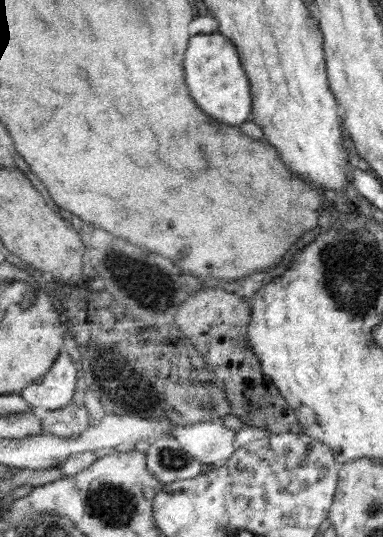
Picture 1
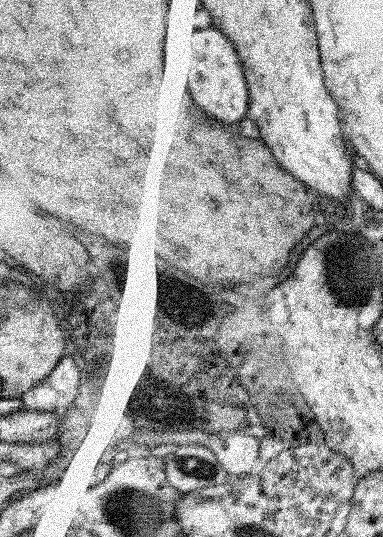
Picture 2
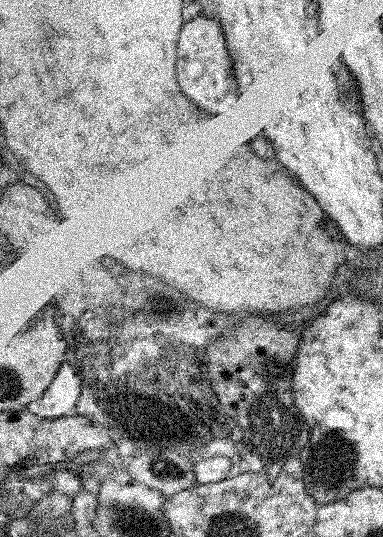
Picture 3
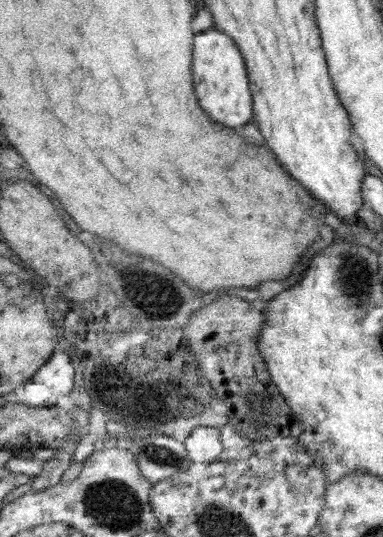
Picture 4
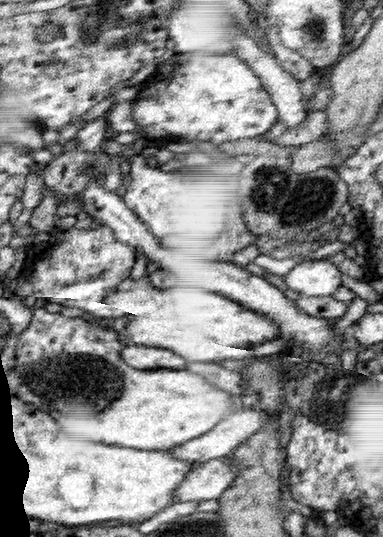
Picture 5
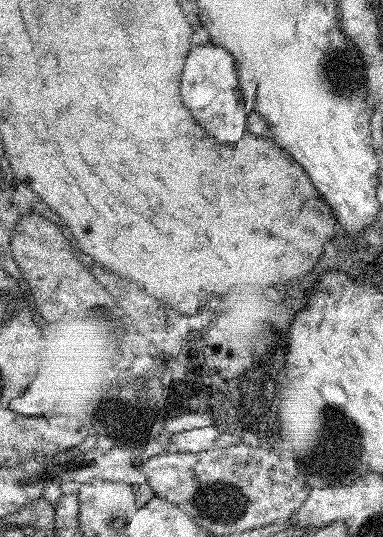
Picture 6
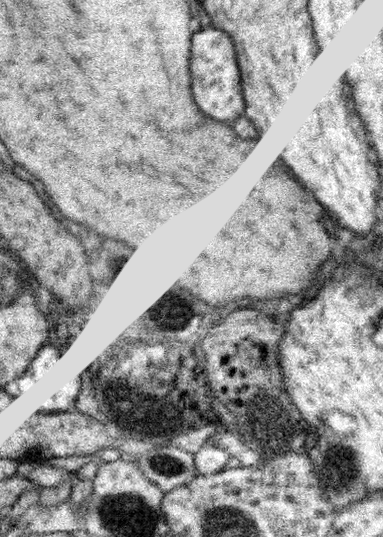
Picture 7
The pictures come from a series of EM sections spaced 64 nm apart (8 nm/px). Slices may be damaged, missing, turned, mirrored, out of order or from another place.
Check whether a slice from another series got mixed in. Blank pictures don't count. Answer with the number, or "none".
5

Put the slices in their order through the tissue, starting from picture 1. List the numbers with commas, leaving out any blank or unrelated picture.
1, 2, 4, 7, 3, 6

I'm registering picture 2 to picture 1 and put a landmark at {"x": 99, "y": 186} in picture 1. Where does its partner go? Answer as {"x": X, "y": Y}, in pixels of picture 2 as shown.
{"x": 65, "y": 175}

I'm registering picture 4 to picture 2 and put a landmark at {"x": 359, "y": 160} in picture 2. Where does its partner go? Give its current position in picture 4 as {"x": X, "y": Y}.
{"x": 364, "y": 164}

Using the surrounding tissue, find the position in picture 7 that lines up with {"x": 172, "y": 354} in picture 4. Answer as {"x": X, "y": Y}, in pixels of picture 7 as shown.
{"x": 184, "y": 364}

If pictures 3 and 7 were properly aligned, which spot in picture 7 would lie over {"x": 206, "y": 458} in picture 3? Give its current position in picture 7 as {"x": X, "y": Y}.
{"x": 200, "y": 451}

